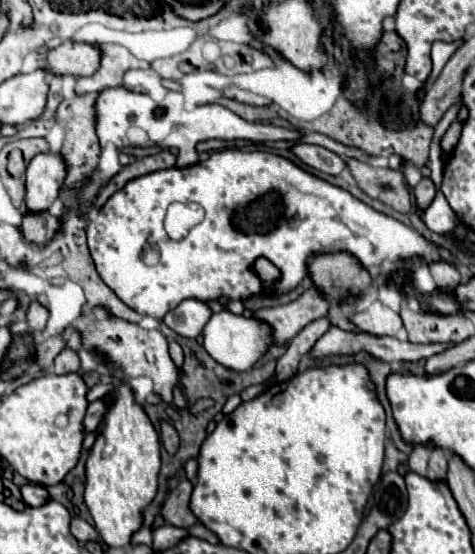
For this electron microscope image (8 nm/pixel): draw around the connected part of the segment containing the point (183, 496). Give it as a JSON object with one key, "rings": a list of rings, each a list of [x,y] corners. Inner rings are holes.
{"rings":[[[186,480],[186,482],[180,482],[172,492],[170,496],[166,498],[164,506],[160,508],[160,514],[164,516],[164,520],[172,526],[178,526],[178,528],[188,528],[192,524],[196,524],[196,518],[194,514],[190,512],[188,508],[188,502],[190,502],[190,492],[192,492],[192,484]]]}

